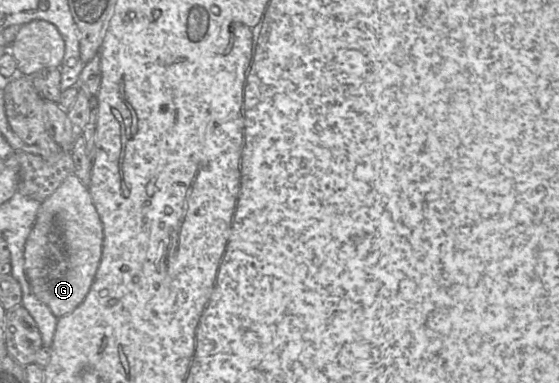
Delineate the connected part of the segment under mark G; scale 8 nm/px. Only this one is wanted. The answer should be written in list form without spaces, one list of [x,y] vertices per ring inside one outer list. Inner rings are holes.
[[[74,174],[69,175],[41,203],[40,209],[53,215],[63,237],[63,249],[61,260],[56,263],[57,267],[50,266],[43,281],[32,285],[32,291],[57,318],[60,318],[74,311],[84,301],[94,281],[102,253],[102,222],[93,203],[89,186],[84,185]]]

